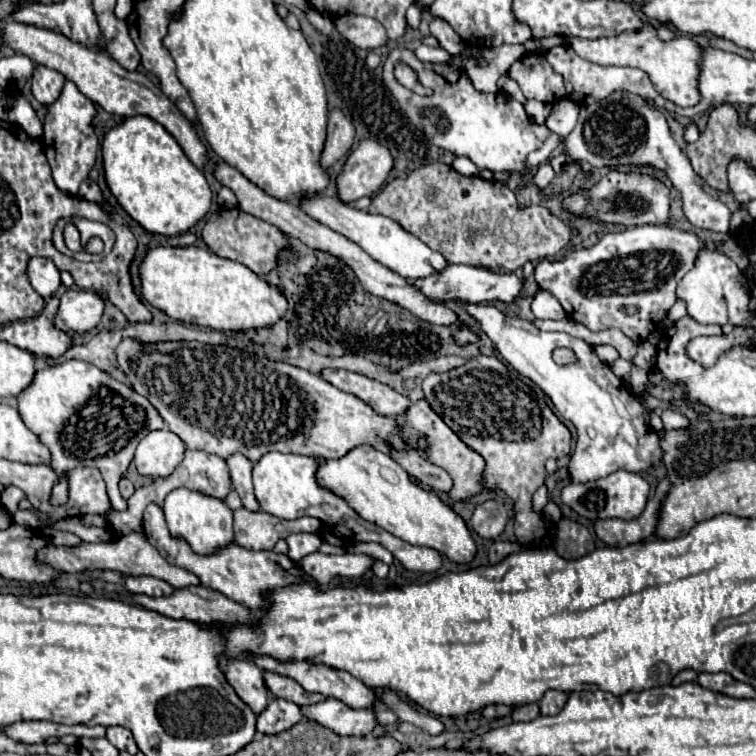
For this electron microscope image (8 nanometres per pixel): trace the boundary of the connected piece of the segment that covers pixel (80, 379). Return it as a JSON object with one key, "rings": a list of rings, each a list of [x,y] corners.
{"rings":[[[68,360],[64,364],[38,370],[34,382],[18,396],[18,412],[24,424],[52,452],[52,468],[60,476],[60,482],[52,492],[54,506],[66,502],[64,472],[78,466],[94,466],[102,472],[112,508],[126,508],[118,482],[128,470],[138,442],[146,434],[164,428],[162,416],[144,396],[102,372],[94,364],[82,360]]]}

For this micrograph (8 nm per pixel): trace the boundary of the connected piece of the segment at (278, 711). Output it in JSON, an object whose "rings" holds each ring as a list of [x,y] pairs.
{"rings":[[[272,698],[264,712],[258,714],[256,730],[262,734],[280,734],[302,720],[300,706],[284,698]]]}

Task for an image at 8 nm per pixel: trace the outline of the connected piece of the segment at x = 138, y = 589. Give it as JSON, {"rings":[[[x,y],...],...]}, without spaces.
{"rings":[[[140,576],[140,578],[126,578],[126,590],[132,594],[146,594],[152,598],[160,598],[160,596],[170,596],[174,592],[174,588],[170,584],[166,584],[164,580],[152,578],[152,576]]]}

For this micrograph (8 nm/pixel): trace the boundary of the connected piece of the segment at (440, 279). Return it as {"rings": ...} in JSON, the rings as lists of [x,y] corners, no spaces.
{"rings":[[[450,264],[450,268],[446,268],[446,272],[438,272],[438,276],[428,276],[426,280],[414,280],[414,284],[432,300],[440,300],[440,302],[454,302],[456,298],[460,300],[474,300],[474,302],[514,302],[522,292],[524,292],[524,280],[518,278],[512,272],[492,272],[488,268],[476,268],[476,266],[458,266],[458,264]]]}

